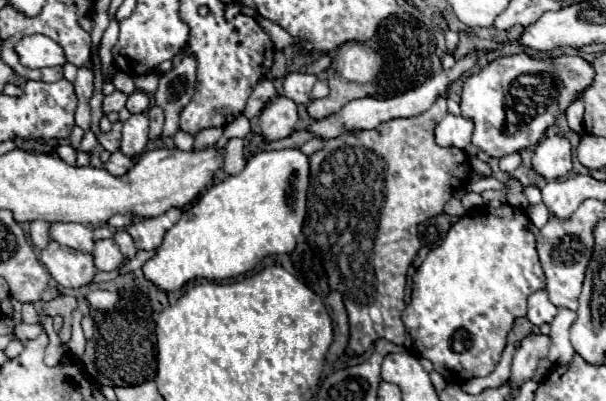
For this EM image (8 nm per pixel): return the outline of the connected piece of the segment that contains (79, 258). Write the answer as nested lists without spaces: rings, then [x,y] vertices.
[[[49,242],[47,248],[39,252],[39,260],[63,288],[87,286],[95,276],[95,264],[91,256],[61,246],[59,242]]]

